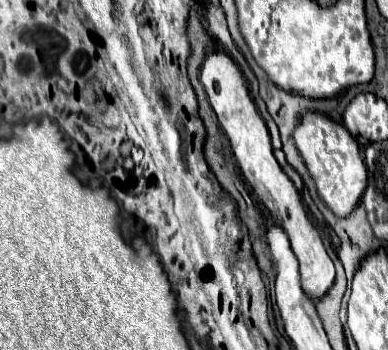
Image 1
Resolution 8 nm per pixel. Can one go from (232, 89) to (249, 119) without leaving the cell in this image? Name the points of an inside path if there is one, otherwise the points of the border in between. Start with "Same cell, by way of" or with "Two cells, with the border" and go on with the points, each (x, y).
Same cell, by way of (247, 115)

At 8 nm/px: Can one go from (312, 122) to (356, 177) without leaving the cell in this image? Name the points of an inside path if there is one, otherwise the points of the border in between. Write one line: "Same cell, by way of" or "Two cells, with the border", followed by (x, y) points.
Same cell, by way of (340, 131), (349, 164)

